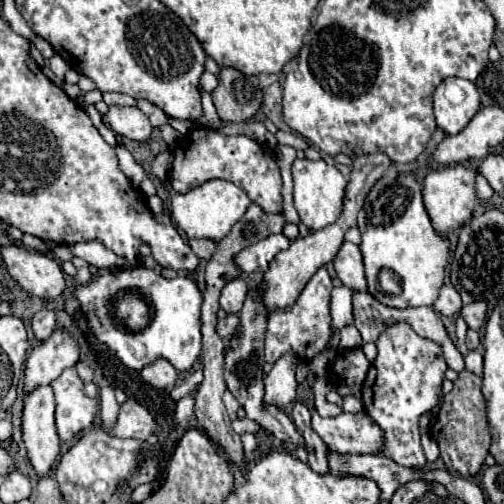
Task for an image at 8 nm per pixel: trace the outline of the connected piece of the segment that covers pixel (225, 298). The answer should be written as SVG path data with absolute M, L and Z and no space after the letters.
M243 277L231 279L221 291L221 299L219 299L221 309L225 309L227 313L239 313L243 307L245 295L247 295L247 281Z

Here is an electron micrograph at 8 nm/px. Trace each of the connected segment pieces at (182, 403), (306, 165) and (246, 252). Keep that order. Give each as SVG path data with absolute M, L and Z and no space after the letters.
M183 397L183 399L179 399L179 401L177 401L177 407L175 407L175 417L173 417L173 421L175 421L177 425L183 423L183 421L189 421L189 419L193 417L193 405L195 405L193 397Z
M295 159L295 163L293 163L293 183L295 183L295 191L293 191L295 209L301 217L301 221L309 229L321 229L321 227L333 223L339 217L347 179L337 171L335 165L327 165L323 159L319 159L319 161Z
M269 235L267 239L261 239L249 247L245 247L243 251L239 251L233 261L239 267L239 271L243 275L251 275L255 271L265 271L269 261L283 249L289 247L289 239L285 235Z

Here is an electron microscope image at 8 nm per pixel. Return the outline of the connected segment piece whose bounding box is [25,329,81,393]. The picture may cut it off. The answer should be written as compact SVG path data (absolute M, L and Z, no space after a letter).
M67 329L53 331L53 335L39 343L27 359L25 393L37 385L49 385L63 369L73 367L79 361L79 353L79 343Z

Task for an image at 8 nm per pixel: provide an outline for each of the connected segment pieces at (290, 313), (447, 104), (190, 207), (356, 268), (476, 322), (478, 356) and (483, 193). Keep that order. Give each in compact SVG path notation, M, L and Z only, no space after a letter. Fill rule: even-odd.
M321 267L305 285L301 295L297 297L297 305L291 309L275 309L275 313L269 315L267 335L265 335L265 361L275 363L279 355L285 355L287 351L295 353L301 361L309 361L319 351L325 349L329 341L329 329L331 329L331 317L329 317L329 301L331 301L333 283L325 267ZM283 313L285 313L285 327L283 327Z
M445 79L435 91L435 121L447 135L459 133L479 111L479 93L467 79Z
M211 179L199 187L191 189L189 193L173 195L171 217L177 221L179 229L183 229L187 237L205 237L205 239L221 241L231 231L231 227L243 217L249 203L251 203L251 199L245 195L245 191L239 189L237 185L233 185L231 181Z
M345 241L339 249L339 253L333 259L337 277L343 281L345 287L353 289L353 291L365 291L367 289L367 281L365 281L365 273L363 273L363 257L361 257L361 249L349 241Z
M473 301L469 305L463 305L459 315L465 319L465 323L471 329L479 329L487 319L487 303L485 301Z
M473 349L467 357L465 357L465 367L469 371L473 371L475 375L483 375L483 353L479 349Z
M477 175L477 197L481 201L489 201L493 197L493 191L491 191L487 179L483 179L483 175Z

